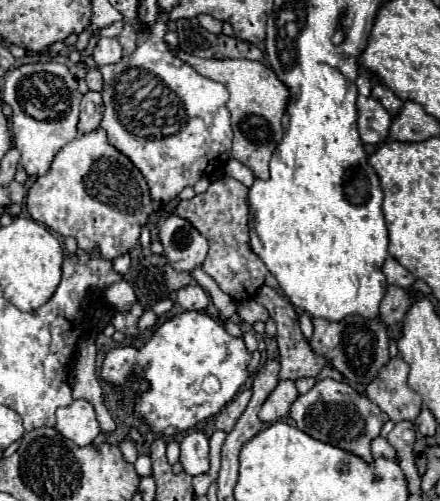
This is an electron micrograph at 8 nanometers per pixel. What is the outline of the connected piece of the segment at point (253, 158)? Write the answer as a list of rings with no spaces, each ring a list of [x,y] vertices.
[[[180,48],[172,52],[182,62],[190,64],[198,74],[216,80],[228,88],[230,100],[226,102],[232,114],[232,130],[234,130],[234,144],[232,144],[232,158],[246,164],[256,178],[268,178],[268,162],[284,136],[280,118],[284,114],[288,102],[288,88],[276,78],[276,74],[264,66],[262,62],[254,60],[214,60],[214,58],[198,58],[182,52]]]

